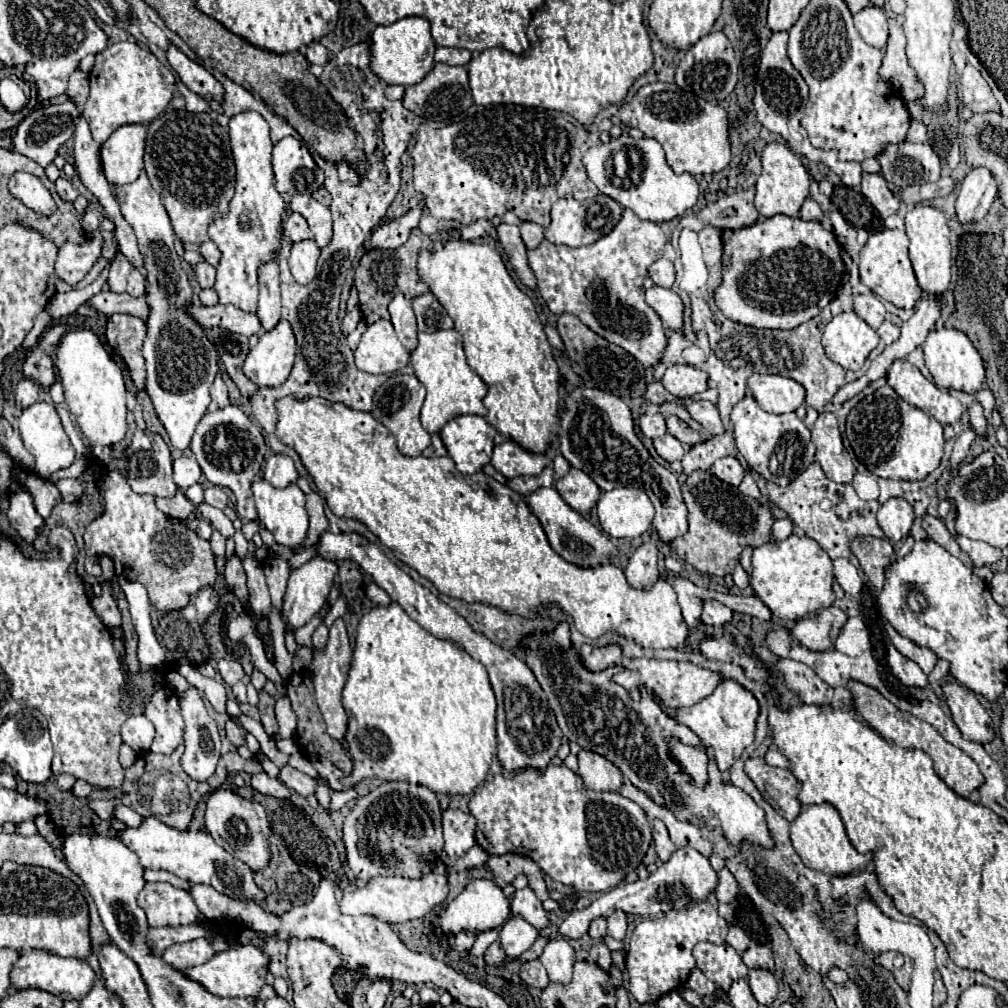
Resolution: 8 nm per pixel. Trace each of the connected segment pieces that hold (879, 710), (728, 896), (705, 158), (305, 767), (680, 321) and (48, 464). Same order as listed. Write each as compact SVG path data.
M850 680L848 686L846 686L852 694L852 702L854 702L854 708L862 714L862 718L878 732L882 734L888 742L900 746L900 748L920 748L924 750L932 762L934 762L934 770L936 774L946 782L948 788L952 788L958 796L964 796L968 798L968 794L972 790L976 790L982 782L984 782L984 776L978 768L978 764L966 754L962 752L960 748L956 748L954 744L946 742L940 732L936 732L936 728L932 728L928 722L908 714L908 712L900 712L892 702L888 702L876 688L870 688L858 680Z
M722 868L718 872L718 886L714 890L718 902L734 902L736 896L738 896L738 892L740 892L740 886L734 880L734 876L730 874L730 870L728 868Z
M654 82L642 86L638 94L618 110L618 116L626 126L638 128L644 136L658 140L676 174L716 174L732 162L726 110L720 104L710 104L694 96L692 92L684 92L676 84Z
M300 752L292 754L292 756L290 756L290 760L288 760L288 764L290 764L290 766L294 766L294 768L298 768L300 772L306 772L306 774L310 774L310 776L318 776L318 772L312 768L310 760L308 760L306 756L302 756Z
M652 286L646 290L646 302L656 310L668 330L684 334L684 304L676 292L662 286Z
M36 402L36 404L28 406L20 416L18 430L20 430L20 436L24 440L24 448L36 458L38 476L50 478L54 472L64 470L64 468L74 464L74 448L72 448L64 428L62 428L60 416L58 416L52 402Z

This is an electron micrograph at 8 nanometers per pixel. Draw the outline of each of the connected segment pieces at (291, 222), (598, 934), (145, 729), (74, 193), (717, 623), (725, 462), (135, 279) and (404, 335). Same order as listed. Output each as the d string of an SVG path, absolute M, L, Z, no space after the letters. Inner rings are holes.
M290 214L290 218L284 224L284 232L290 236L292 242L300 242L300 240L312 240L312 232L306 224L306 220L300 214Z
M602 916L596 918L596 920L592 920L592 924L590 924L590 928L588 928L590 938L594 938L594 940L604 938L604 936L606 936L606 926L608 926L608 920L602 918Z
M130 716L122 724L122 740L128 744L136 754L148 752L154 740L152 722L146 716Z
M60 176L56 180L56 192L62 200L68 200L68 202L74 202L78 198L78 190L74 188L74 184L70 180L66 180L66 176Z
M706 600L704 602L704 610L702 610L702 624L712 626L712 628L722 628L726 622L730 622L732 618L732 610L726 608L722 602L718 600Z
M726 456L726 458L720 458L712 464L712 474L720 480L724 480L726 484L732 484L732 486L738 486L744 478L744 468L742 464L734 458L734 456Z
M136 268L128 276L128 288L126 288L126 292L130 296L144 296L146 294L146 280L144 280L144 276Z
M396 294L388 304L388 312L392 316L392 324L396 328L400 342L406 346L406 350L412 352L418 344L418 338L416 338L416 318L414 318L410 300Z

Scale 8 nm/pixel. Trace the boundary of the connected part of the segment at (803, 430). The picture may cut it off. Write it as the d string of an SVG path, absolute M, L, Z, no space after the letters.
M748 392L734 408L732 408L732 426L734 426L734 440L738 452L744 456L748 466L764 476L766 480L788 486L804 468L808 468L814 462L816 446L810 438L810 430L804 426L804 422L794 414L768 414L764 412L754 396Z

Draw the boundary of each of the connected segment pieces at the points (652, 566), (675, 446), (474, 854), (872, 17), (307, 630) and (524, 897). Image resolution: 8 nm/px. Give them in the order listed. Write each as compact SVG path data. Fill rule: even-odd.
M652 530L650 540L644 542L632 554L632 558L630 558L630 562L628 562L626 570L624 570L626 580L630 582L630 586L634 586L634 588L650 588L660 578L656 558L658 558L658 532Z
M664 434L660 438L654 440L654 448L658 452L660 458L664 458L666 462L674 462L674 460L682 460L684 456L684 446L680 440L676 440L672 434Z
M474 846L474 848L468 850L462 858L458 858L452 866L448 866L446 870L448 870L448 872L458 872L458 870L466 870L466 868L472 868L472 866L484 864L486 860L488 860L488 854L486 854L480 846Z
M866 6L854 14L854 24L862 38L872 46L884 46L888 40L888 24L886 16L876 6Z
M326 600L324 608L322 608L322 610L320 610L308 624L304 624L302 628L296 630L294 638L296 638L296 642L298 642L300 646L308 646L308 648L312 648L312 632L316 630L318 624L322 624L322 620L324 620L324 616L328 614L328 610L330 610L330 606L328 606L328 600Z
M530 888L516 890L512 898L512 912L510 916L522 916L526 922L530 922L536 930L542 930L550 924L548 912L542 908L542 902L534 896Z

